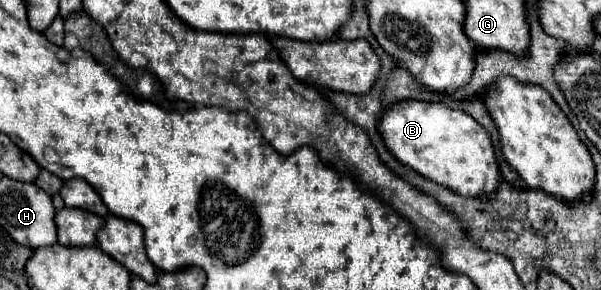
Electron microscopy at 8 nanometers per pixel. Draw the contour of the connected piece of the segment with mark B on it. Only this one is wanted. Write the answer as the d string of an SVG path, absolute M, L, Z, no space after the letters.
M401 103L401 107L385 109L385 113L379 121L379 131L385 139L385 145L393 151L393 155L399 161L413 167L417 173L425 175L427 179L433 179L435 183L441 183L443 187L457 191L459 195L491 199L495 195L495 191L499 189L499 183L503 181L489 133L485 131L483 125L479 125L465 111L451 109L443 103Z

